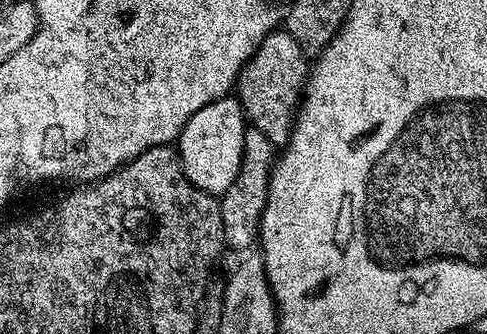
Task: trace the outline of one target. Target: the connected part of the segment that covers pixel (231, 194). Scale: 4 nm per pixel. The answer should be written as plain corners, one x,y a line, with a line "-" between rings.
248,126
246,133
243,134
243,156
239,166
239,176
235,178
233,185
229,185
229,189
225,189
225,193
219,199
223,241
228,248
236,247
239,253
243,253
256,246
261,213
269,197
271,169
276,157
276,148
265,137
265,133

